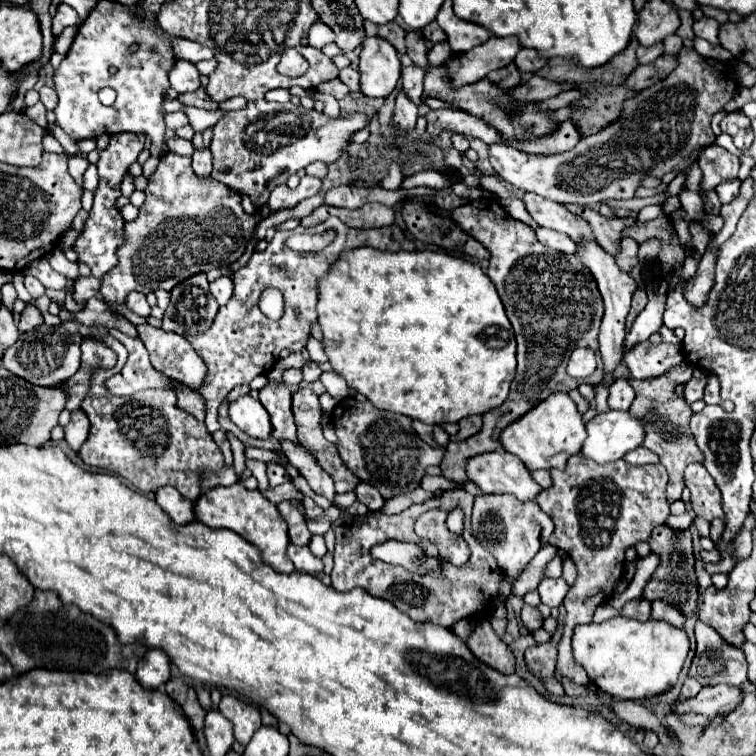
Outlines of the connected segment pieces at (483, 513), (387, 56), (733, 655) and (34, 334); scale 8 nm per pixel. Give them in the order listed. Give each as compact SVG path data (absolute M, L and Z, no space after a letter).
M481 495L473 505L473 533L495 555L499 569L509 577L517 577L537 555L537 551L549 543L553 521L539 509L535 501L521 503L509 495Z
M367 37L359 61L359 91L365 97L385 99L401 77L401 61L395 47L379 37Z
M701 621L695 625L695 637L697 655L689 671L693 679L697 679L703 687L717 683L741 685L741 679L747 681L747 661L739 647L729 645L713 627Z
M63 321L55 327L39 325L29 333L21 333L17 343L3 355L3 367L13 375L39 385L39 387L61 387L81 367L81 333L73 321Z

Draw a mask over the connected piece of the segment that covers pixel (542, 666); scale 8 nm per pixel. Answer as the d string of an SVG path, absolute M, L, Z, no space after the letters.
M561 627L553 633L551 643L545 645L533 645L525 651L525 661L529 671L537 679L549 679L555 673L555 661L557 661L557 641L561 637Z

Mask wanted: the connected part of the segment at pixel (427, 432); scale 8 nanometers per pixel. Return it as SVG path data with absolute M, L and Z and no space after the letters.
M413 421L413 429L415 429L415 433L417 433L425 443L429 443L429 445L437 447L437 443L435 443L435 441L433 441L433 437L431 437L433 425L427 425L427 423L421 423L421 421Z

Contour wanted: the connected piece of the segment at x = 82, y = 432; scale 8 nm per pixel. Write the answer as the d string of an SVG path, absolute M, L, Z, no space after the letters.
M77 409L71 413L71 421L63 429L65 429L67 445L73 451L79 451L87 439L87 433L89 433L89 419L85 417L85 413L81 413L81 409Z

